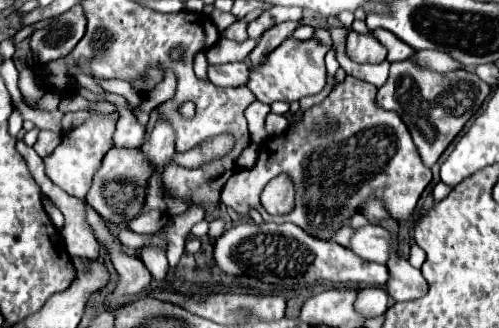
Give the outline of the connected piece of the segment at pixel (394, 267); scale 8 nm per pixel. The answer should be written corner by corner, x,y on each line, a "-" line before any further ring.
394,241
390,249
390,257
386,261
390,279
386,289
394,301
412,301
428,291
428,283
422,277
420,269
412,267
400,253
400,243

